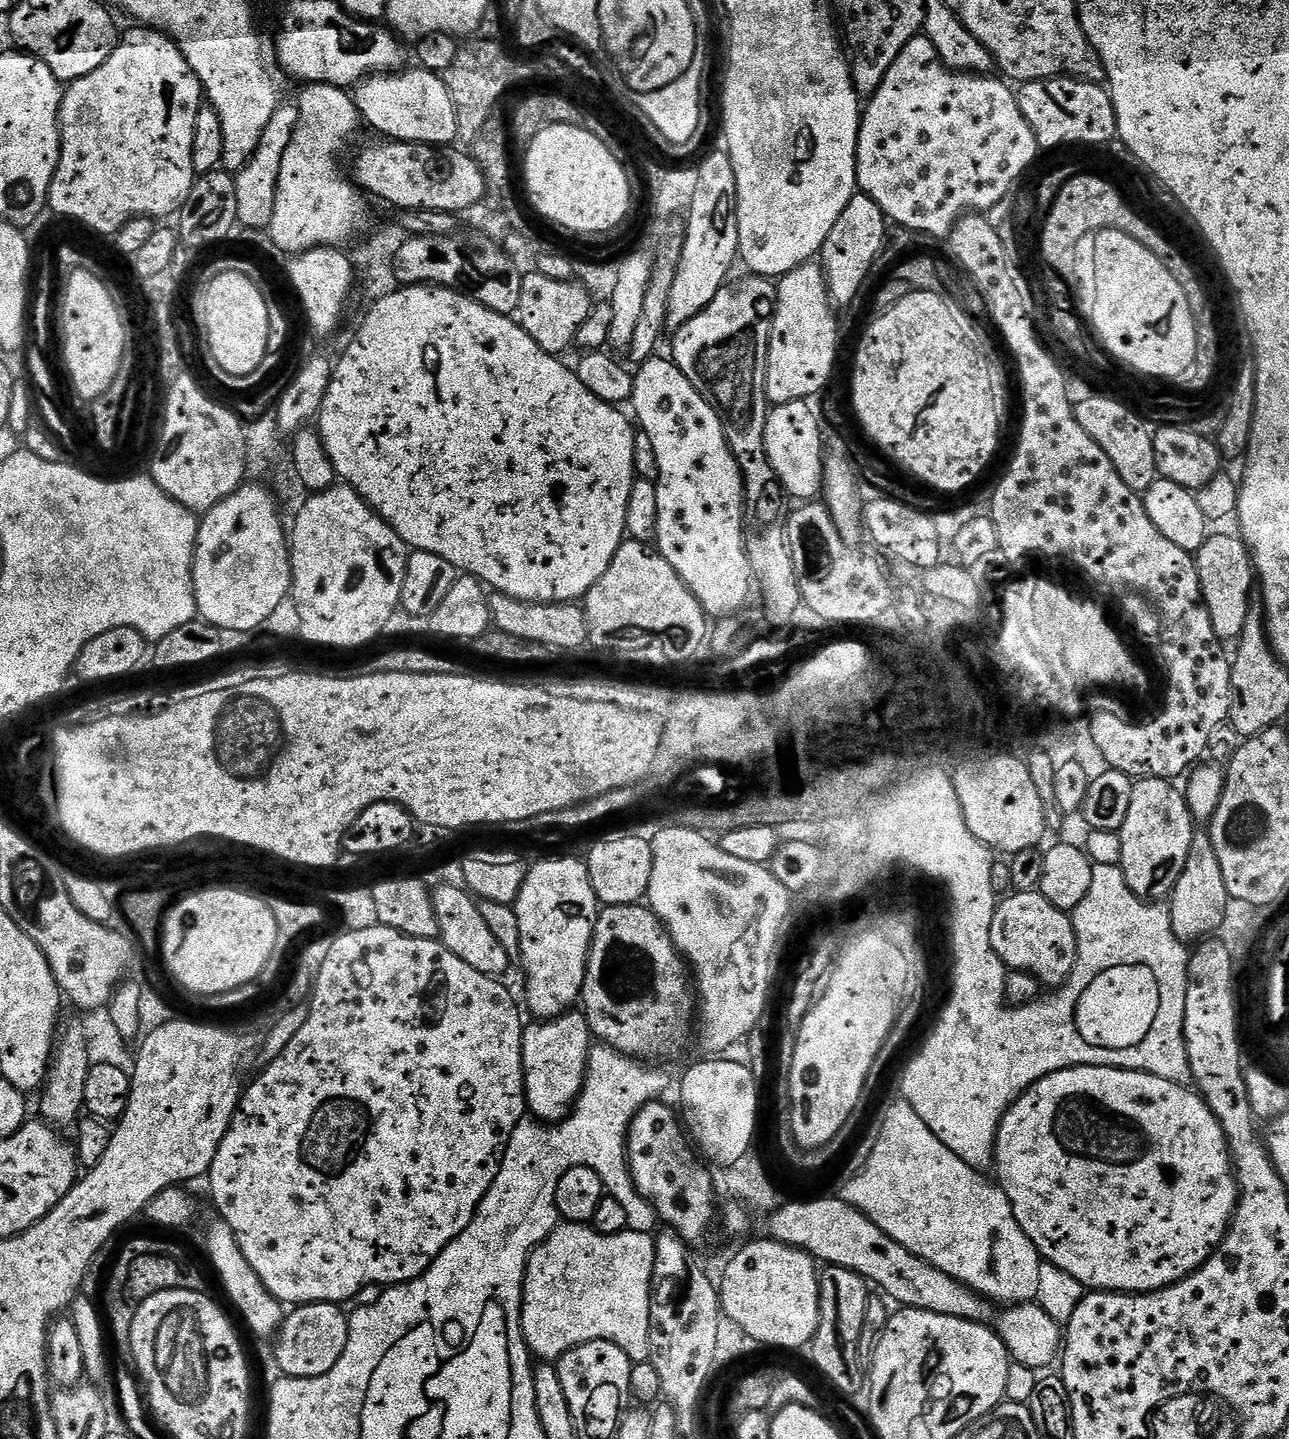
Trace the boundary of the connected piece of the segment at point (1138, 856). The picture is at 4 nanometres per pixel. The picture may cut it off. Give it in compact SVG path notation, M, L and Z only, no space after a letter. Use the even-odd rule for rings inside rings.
M1153 776L1140 778L1132 785L1130 794L1130 811L1126 814L1126 822L1120 827L1120 841L1122 842L1122 858L1118 867L1124 871L1126 882L1130 890L1140 900L1160 902L1171 897L1175 884L1186 867L1186 858L1190 851L1194 823L1188 809L1185 793L1171 780L1159 780Z

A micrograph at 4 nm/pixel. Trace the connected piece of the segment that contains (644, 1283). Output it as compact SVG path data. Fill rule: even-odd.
M557 1224L554 1231L532 1251L524 1275L520 1325L533 1357L544 1362L556 1362L586 1342L605 1340L621 1348L632 1361L647 1361L655 1246L656 1236L650 1232L625 1230L607 1236L588 1224Z

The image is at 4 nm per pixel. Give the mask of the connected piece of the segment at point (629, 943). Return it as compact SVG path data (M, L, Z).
M643 903L605 907L596 917L582 993L582 1011L593 1037L623 1056L644 1062L655 1061L652 1060L655 1056L676 1056L687 1042L688 1035L691 1032L693 1035L697 1008L689 965L674 946L664 923L652 913L651 908Z

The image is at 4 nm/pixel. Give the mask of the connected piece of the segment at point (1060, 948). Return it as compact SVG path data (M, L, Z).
M1038 890L1013 891L997 903L996 913L990 922L990 946L994 950L994 954L998 954L998 958L1003 962L1005 969L1014 972L1028 972L1034 978L1038 978L1041 985L1048 987L1049 984L1049 989L1052 990L1059 988L1070 978L1078 950L1071 915L1054 907Z

